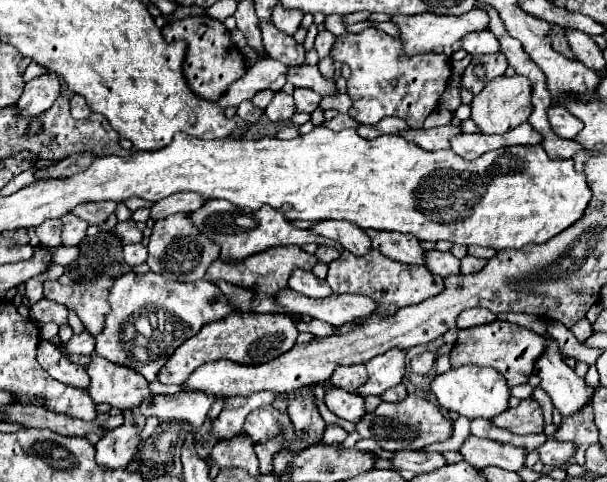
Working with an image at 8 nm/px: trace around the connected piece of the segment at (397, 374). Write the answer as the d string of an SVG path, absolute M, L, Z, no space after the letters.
M392 348L378 358L372 358L366 362L368 370L368 382L358 390L360 396L380 396L388 388L394 388L402 382L406 374L406 354L400 348Z

